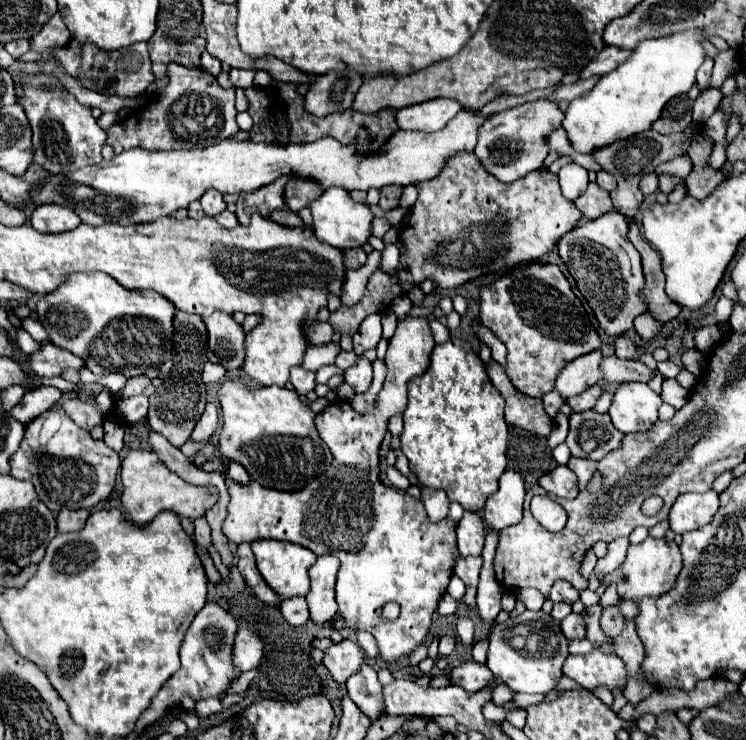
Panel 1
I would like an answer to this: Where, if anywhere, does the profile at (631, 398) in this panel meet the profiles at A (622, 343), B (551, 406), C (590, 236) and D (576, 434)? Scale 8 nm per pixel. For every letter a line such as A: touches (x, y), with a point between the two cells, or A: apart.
A: apart
B: apart
C: apart
D: touches (614, 425)

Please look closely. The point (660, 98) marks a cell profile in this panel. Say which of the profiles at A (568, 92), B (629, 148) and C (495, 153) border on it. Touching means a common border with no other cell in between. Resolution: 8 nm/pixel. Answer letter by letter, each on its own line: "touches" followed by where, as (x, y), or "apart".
A: touches (586, 92)
B: touches (620, 139)
C: touches (562, 118)

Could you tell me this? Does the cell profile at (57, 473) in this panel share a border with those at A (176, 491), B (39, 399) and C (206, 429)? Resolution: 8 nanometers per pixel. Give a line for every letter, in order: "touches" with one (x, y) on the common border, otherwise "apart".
A: touches (119, 467)
B: touches (42, 413)
C: apart

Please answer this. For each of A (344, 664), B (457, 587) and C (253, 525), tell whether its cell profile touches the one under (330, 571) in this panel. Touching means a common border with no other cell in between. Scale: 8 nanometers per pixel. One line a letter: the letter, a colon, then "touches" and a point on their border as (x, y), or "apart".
A: apart
B: apart
C: touches (336, 577)

